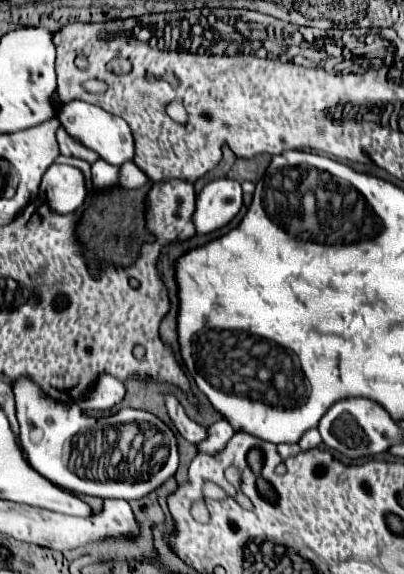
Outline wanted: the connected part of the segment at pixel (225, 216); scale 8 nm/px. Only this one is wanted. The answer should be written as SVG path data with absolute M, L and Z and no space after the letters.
M215 179L197 197L193 223L199 233L211 233L227 225L241 209L241 185L235 179Z

